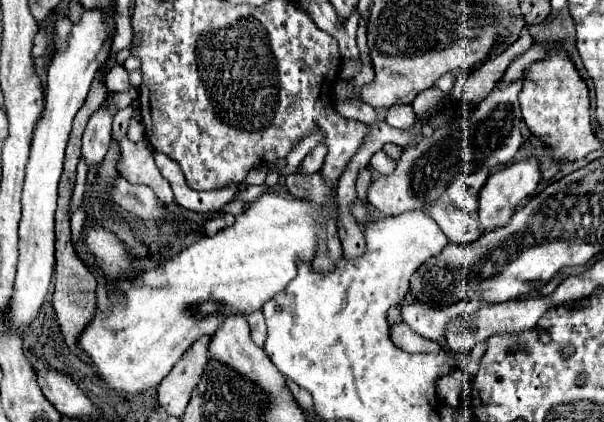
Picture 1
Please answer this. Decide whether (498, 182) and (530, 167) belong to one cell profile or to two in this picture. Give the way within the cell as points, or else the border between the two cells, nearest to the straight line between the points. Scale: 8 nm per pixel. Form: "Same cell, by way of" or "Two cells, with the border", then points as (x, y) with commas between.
Same cell, by way of (514, 172)

